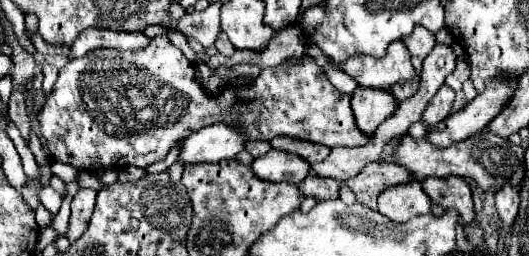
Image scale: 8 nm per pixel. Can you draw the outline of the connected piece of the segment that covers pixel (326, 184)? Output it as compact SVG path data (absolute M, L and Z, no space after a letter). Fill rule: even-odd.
M313 169L309 171L309 177L299 185L299 191L303 195L315 195L319 201L321 199L337 199L339 195L339 181L333 181L331 177L319 177Z

